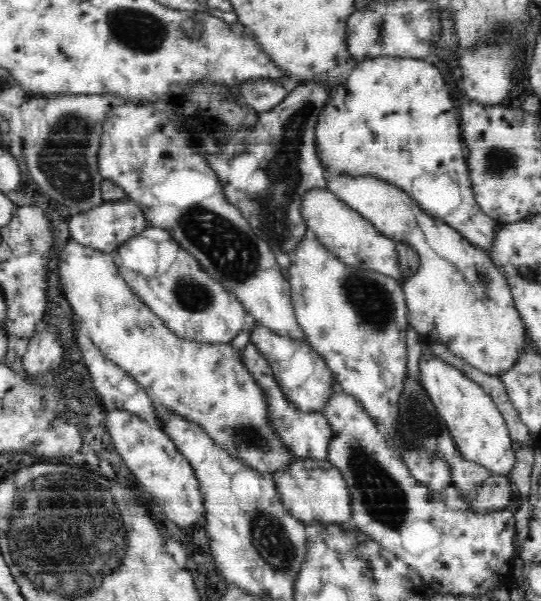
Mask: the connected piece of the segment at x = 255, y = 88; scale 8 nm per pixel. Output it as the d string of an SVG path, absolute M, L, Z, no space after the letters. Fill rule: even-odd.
M251 81L240 83L240 85L240 94L246 99L251 109L258 111L259 114L275 111L291 90L287 85L279 85L271 81Z

